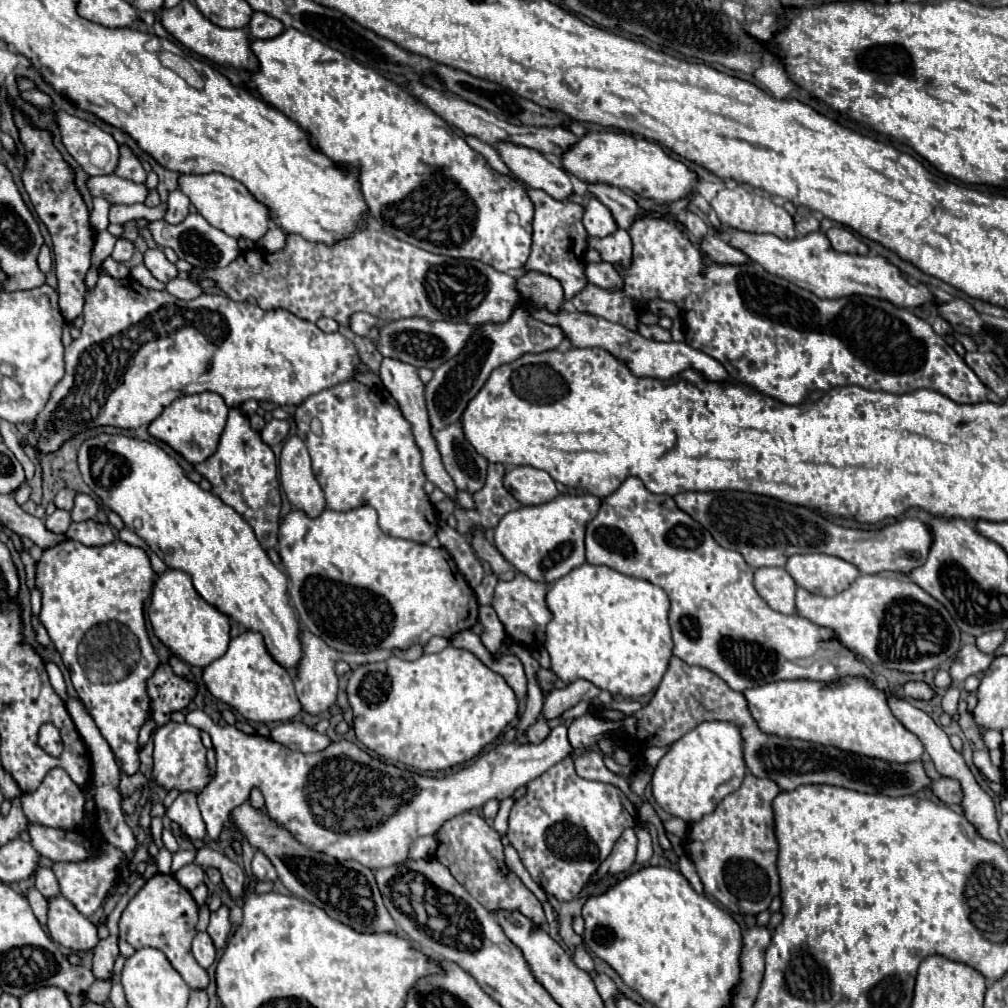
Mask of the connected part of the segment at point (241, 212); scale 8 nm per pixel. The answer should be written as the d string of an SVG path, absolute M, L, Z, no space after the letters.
M205 173L205 175L179 175L179 189L191 199L191 203L197 207L197 211L217 229L225 231L227 235L239 239L251 239L259 241L265 231L271 227L269 211L263 203L259 203L239 181L223 175L223 173Z

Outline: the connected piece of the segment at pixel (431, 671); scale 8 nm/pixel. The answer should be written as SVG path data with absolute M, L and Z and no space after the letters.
M447 647L441 653L423 655L417 661L405 661L391 655L381 663L359 665L351 671L347 697L355 715L355 735L371 751L385 759L411 765L421 771L439 771L473 759L485 745L503 733L517 719L517 699L501 675L489 671L473 653Z

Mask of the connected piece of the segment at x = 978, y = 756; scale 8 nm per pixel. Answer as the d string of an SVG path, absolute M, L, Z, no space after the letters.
M977 749L977 751L973 753L973 761L975 761L975 765L977 765L991 781L1001 783L1001 771L999 771L999 767L995 767L995 765L991 763L987 749Z

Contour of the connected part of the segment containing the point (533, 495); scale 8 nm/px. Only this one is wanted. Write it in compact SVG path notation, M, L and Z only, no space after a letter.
M511 467L505 473L505 487L523 505L541 505L559 495L551 475L535 467Z

